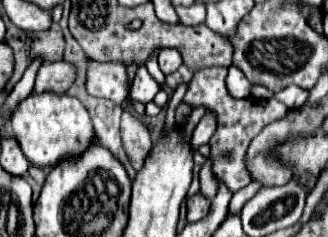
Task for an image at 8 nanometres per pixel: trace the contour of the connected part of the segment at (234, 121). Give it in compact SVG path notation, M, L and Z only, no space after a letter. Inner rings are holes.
M213 66L213 68L203 68L201 72L195 72L183 102L189 104L191 108L203 106L205 112L213 112L217 118L217 128L215 134L209 140L211 146L211 168L213 174L219 176L221 180L225 180L225 184L229 186L231 192L241 190L243 186L247 186L249 180L249 172L245 172L245 152L249 148L249 142L253 140L253 136L257 136L267 124L279 120L285 116L285 112L289 110L283 102L271 98L271 100L259 100L259 98L231 98L225 86L225 78L227 78L227 68L223 66Z

